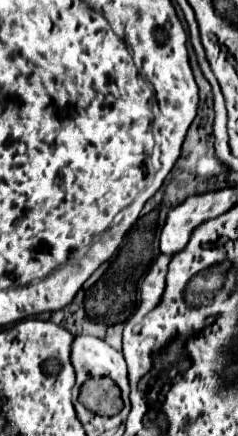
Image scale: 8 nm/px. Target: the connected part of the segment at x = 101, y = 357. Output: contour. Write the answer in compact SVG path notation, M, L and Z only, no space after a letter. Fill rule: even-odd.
M76 336L72 346L72 364L76 368L76 382L82 386L88 376L108 376L120 388L128 386L128 370L122 352L116 352L104 340L94 336Z

